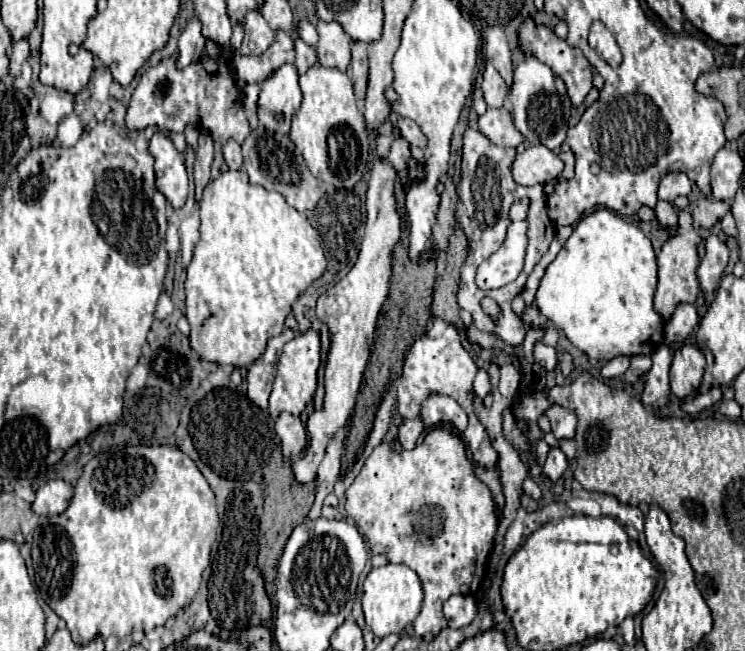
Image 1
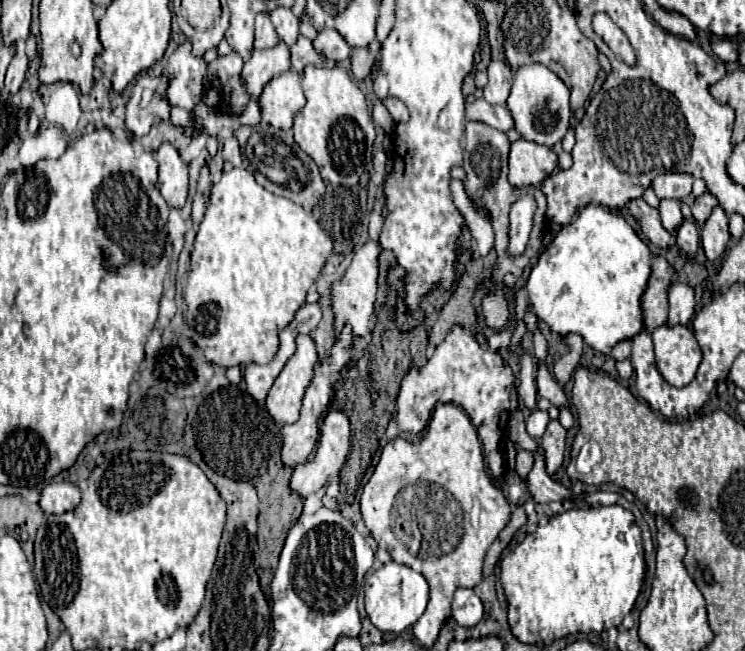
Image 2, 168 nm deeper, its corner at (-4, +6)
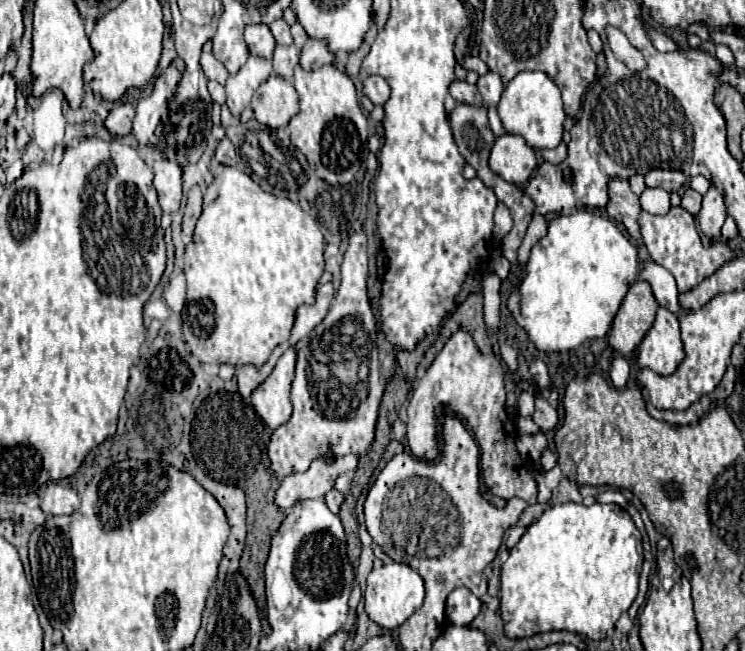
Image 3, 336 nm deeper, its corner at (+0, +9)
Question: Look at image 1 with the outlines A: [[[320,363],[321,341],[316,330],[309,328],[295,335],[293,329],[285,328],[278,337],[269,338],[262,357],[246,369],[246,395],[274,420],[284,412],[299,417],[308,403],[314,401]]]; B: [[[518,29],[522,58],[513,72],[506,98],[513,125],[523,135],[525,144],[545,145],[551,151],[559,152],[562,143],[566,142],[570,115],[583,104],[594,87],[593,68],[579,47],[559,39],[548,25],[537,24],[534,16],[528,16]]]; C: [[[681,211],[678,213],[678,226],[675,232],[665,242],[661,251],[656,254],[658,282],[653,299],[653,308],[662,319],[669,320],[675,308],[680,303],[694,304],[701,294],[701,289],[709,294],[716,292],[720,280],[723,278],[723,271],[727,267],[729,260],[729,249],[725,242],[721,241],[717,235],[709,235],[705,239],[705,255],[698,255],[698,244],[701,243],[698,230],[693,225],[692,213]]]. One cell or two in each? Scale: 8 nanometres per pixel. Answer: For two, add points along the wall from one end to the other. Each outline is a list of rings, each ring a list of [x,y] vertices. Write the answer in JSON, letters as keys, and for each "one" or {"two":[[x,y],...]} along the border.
{"A":{"two":[[295,336],[282,348],[267,401],[267,410]]},"B":{"two":[[522,57],[530,55],[538,58],[562,81],[573,109]]},"C":{"two":[[700,257],[696,266],[696,279],[701,288]]}}

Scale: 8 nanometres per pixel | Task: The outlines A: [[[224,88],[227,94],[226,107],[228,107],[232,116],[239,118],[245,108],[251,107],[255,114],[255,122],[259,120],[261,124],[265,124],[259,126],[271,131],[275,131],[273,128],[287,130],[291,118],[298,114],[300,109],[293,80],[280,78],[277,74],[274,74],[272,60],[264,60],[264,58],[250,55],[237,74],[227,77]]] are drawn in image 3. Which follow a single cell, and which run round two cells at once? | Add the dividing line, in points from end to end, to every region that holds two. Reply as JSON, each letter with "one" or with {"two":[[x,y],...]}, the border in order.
{"A":{"two":[[273,72],[254,90],[249,102],[250,106]]}}

